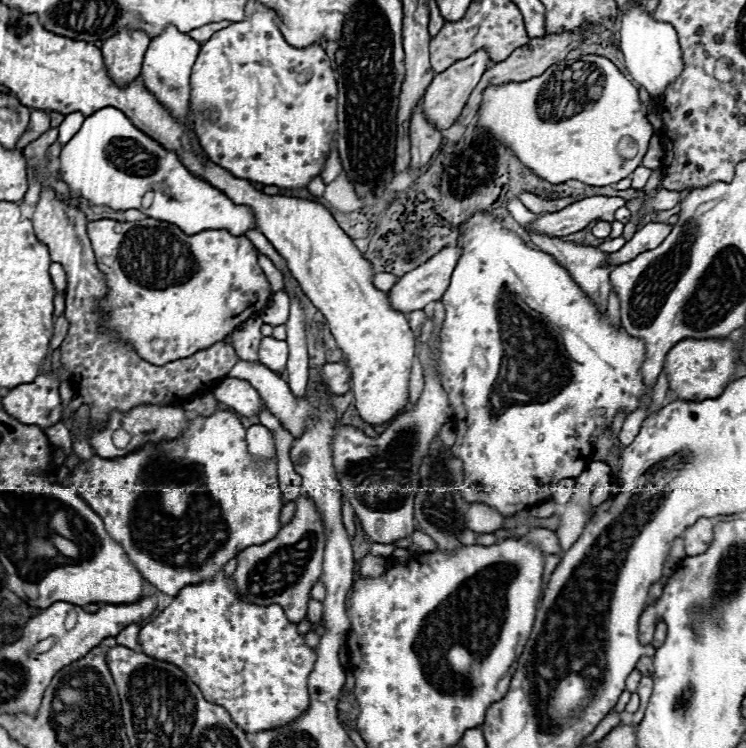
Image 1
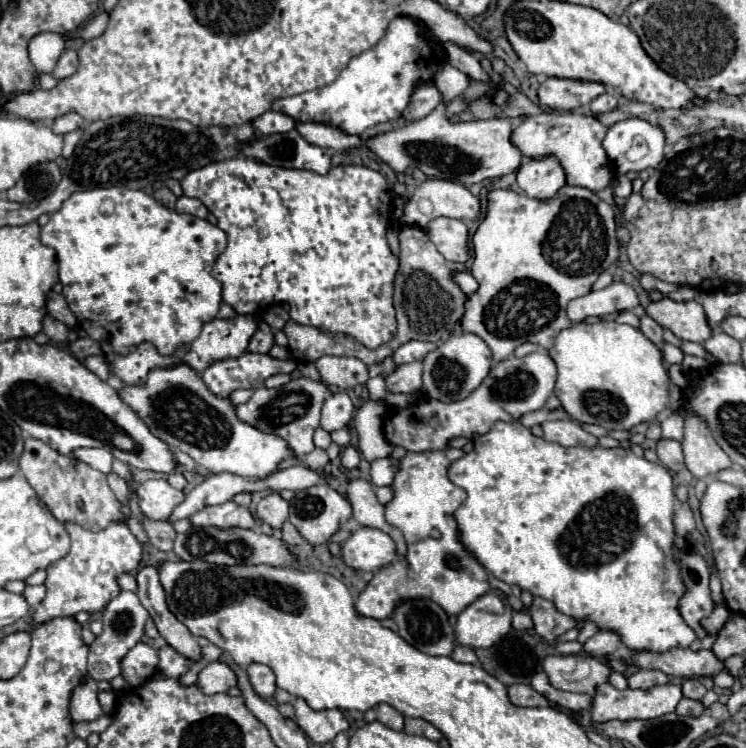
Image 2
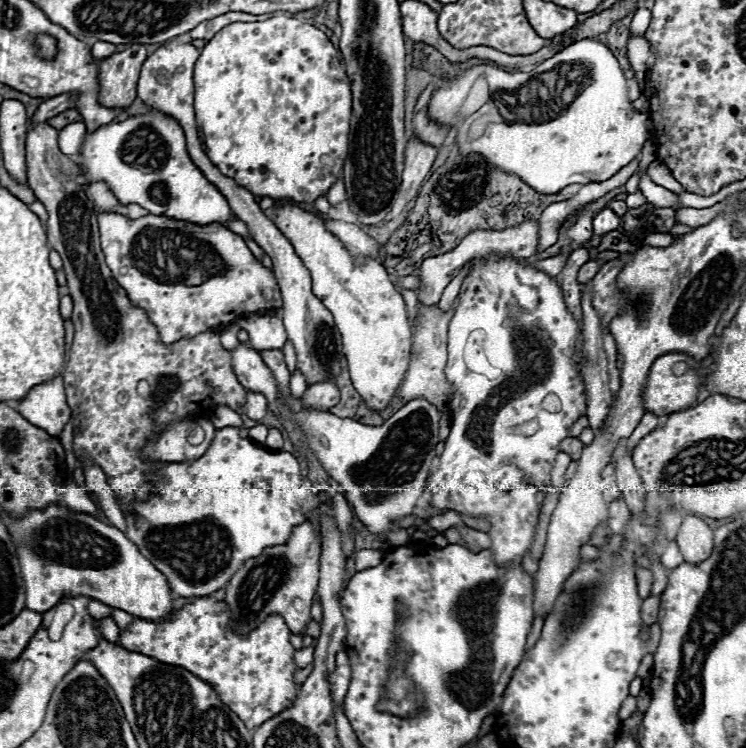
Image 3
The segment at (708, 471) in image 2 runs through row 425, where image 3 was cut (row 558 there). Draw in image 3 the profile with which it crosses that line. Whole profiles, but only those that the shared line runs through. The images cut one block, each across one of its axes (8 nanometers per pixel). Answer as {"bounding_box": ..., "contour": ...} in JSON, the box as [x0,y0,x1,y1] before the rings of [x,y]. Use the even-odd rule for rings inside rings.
{"bounding_box":[676,516,714,564],"contour":[[[686,516],[680,526],[676,544],[686,562],[698,564],[712,554],[712,546],[714,546],[712,530],[704,520],[696,516]]]}

